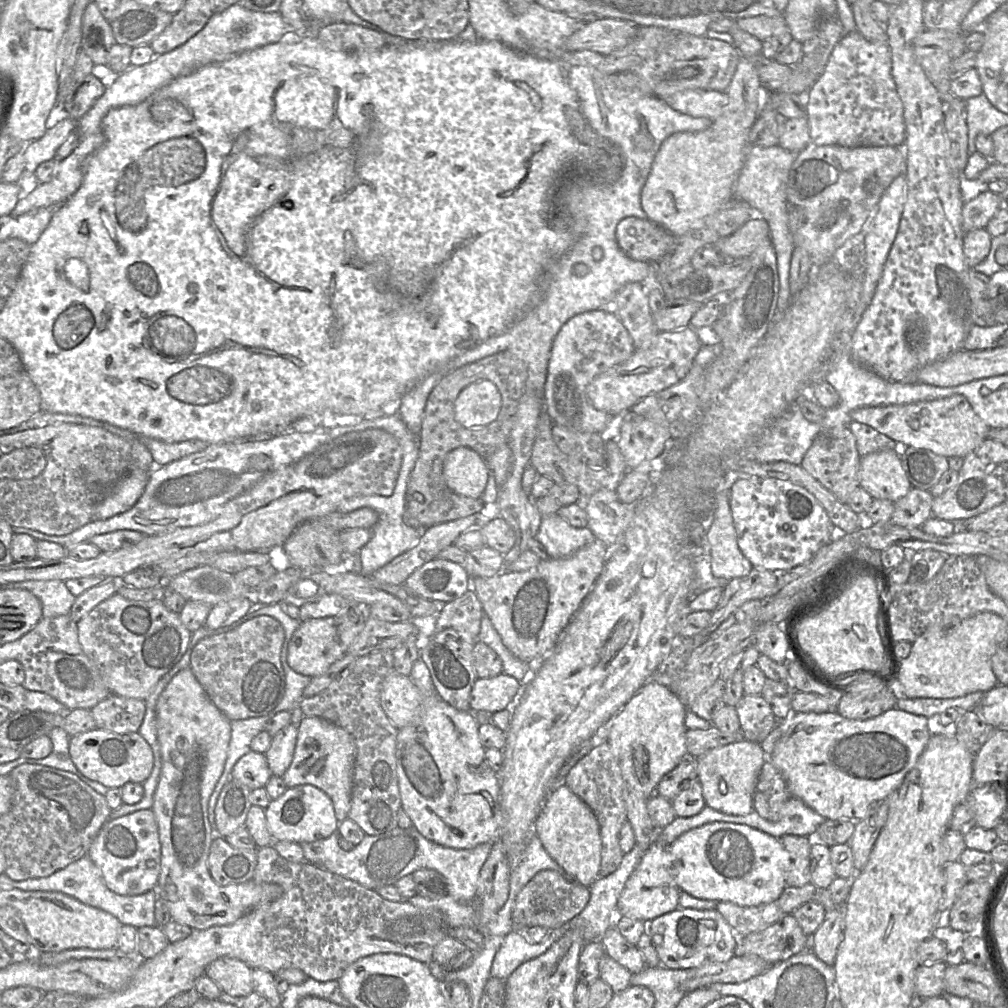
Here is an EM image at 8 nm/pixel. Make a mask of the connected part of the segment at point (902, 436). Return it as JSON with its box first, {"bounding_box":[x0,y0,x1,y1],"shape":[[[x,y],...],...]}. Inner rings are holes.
{"bounding_box":[850,394,990,458],"shape":[[[960,394],[910,404],[860,407],[852,410],[850,416],[853,421],[869,425],[902,447],[927,449],[946,458],[964,458],[987,438],[990,430]]]}

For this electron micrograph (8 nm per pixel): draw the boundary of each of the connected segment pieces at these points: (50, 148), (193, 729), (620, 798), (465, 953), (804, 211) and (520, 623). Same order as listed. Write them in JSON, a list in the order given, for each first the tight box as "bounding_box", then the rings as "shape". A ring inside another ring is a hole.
[{"bounding_box":[22,117,77,172],"shape":[[[60,117],[59,120],[50,127],[50,129],[47,129],[46,123],[46,131],[44,135],[37,140],[25,144],[24,149],[22,150],[22,154],[25,159],[25,171],[34,172],[39,164],[53,159],[58,148],[66,141],[71,132],[76,129],[77,121],[69,117]]]},{"bounding_box":[151,667,284,930],"shape":[[[188,667],[179,671],[160,694],[156,704],[156,729],[162,760],[151,808],[161,844],[161,873],[155,889],[157,897],[169,908],[172,920],[194,930],[233,924],[253,908],[280,898],[284,889],[278,884],[257,883],[254,880],[220,886],[209,871],[207,862],[215,832],[208,817],[208,803],[224,770],[231,739],[231,721],[211,702],[191,667]]]},{"bounding_box":[565,742,627,877],"shape":[[[604,742],[597,745],[582,757],[565,777],[565,786],[587,804],[597,817],[601,836],[599,877],[613,873],[619,867],[624,855],[619,844],[619,833],[627,821],[624,800],[624,790],[627,784],[609,744]]]},{"bounding_box":[433,937,475,971],"shape":[[[446,937],[439,942],[433,951],[433,961],[441,965],[446,971],[456,971],[469,966],[475,953],[462,942]]]},{"bounding_box":[786,145,906,268],"shape":[[[809,145],[800,151],[790,168],[786,186],[788,225],[794,246],[809,254],[814,268],[832,260],[837,249],[849,238],[866,229],[887,187],[897,176],[905,174],[905,171],[906,158],[902,147]]]},{"bounding_box":[470,539,606,664],"shape":[[[595,539],[568,557],[544,559],[535,567],[523,572],[504,569],[493,577],[471,578],[470,588],[477,594],[485,614],[510,652],[526,663],[539,664],[556,646],[563,630],[591,592],[603,570],[605,551],[606,545]]]}]

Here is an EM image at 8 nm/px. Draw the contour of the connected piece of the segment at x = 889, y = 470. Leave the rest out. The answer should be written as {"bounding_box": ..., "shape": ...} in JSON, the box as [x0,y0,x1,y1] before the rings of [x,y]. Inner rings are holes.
{"bounding_box":[859,450,911,502],"shape":[[[882,450],[860,459],[859,486],[873,499],[896,502],[911,489],[898,450]]]}

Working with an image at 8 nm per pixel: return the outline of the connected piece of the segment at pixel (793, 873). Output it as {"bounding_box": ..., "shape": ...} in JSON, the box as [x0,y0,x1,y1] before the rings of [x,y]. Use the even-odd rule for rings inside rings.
{"bounding_box":[779,835,811,887],"shape":[[[784,835],[779,838],[788,854],[788,868],[785,872],[787,886],[802,887],[811,881],[811,838]]]}

